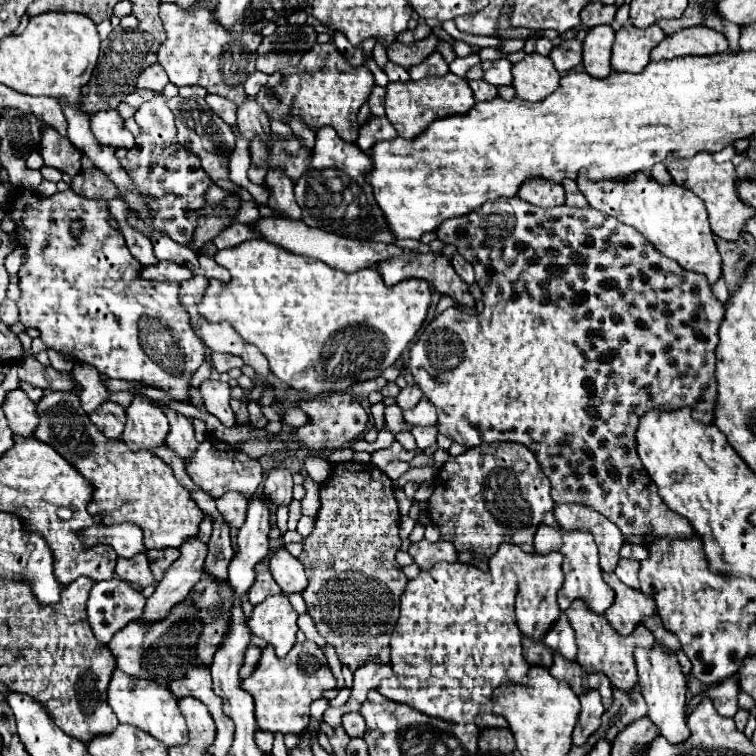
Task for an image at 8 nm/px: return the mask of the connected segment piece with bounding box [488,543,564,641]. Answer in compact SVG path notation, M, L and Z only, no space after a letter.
M502 543L498 547L498 551L490 557L490 573L492 575L500 575L502 571L512 571L518 577L518 595L516 595L516 623L520 627L520 631L528 637L532 637L534 641L542 641L542 637L546 635L546 629L550 629L550 625L558 619L560 607L556 601L556 593L562 587L564 575L562 575L562 555L558 551L554 553L524 553L522 549L518 549L518 545L510 545L510 543Z

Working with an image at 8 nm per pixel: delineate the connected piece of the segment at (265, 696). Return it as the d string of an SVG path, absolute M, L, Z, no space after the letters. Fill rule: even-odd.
M304 641L296 643L284 659L276 657L274 647L268 645L262 651L262 657L248 679L242 681L242 689L246 689L256 703L256 721L262 731L268 733L302 733L310 723L310 703L320 699L326 689L334 689L336 679L330 673L324 653L316 643Z

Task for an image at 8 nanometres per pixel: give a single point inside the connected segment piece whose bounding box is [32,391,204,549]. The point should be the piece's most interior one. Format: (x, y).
(136, 487)

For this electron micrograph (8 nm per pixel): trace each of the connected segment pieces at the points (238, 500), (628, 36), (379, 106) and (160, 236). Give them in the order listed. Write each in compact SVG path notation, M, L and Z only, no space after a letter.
M238 491L224 493L222 497L216 499L216 507L220 515L232 527L242 527L242 521L246 519L246 505L248 505L248 499Z
M626 25L616 33L612 49L612 69L638 73L650 61L650 51L664 39L664 31L658 25L646 29Z
M380 85L372 87L372 93L368 97L368 105L374 115L384 115L384 95L386 95L386 87L380 87Z
M150 231L150 239L152 239L152 245L154 245L154 255L158 259L164 259L164 261L174 261L174 263L192 263L192 265L198 265L198 259L196 259L196 253L190 251L188 247L176 243L168 233L164 231Z

